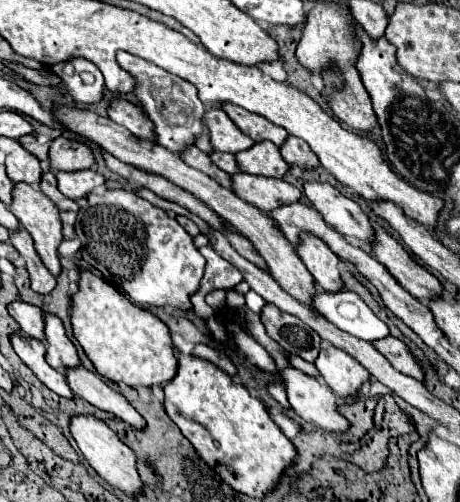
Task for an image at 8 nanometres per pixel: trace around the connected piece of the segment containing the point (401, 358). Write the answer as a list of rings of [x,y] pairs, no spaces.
[[[386,337],[386,339],[380,339],[380,341],[374,341],[372,343],[390,363],[396,371],[412,377],[412,379],[418,379],[420,383],[424,383],[424,371],[422,371],[422,365],[416,361],[416,357],[410,353],[408,345],[402,343],[400,339],[394,339],[394,337]]]

